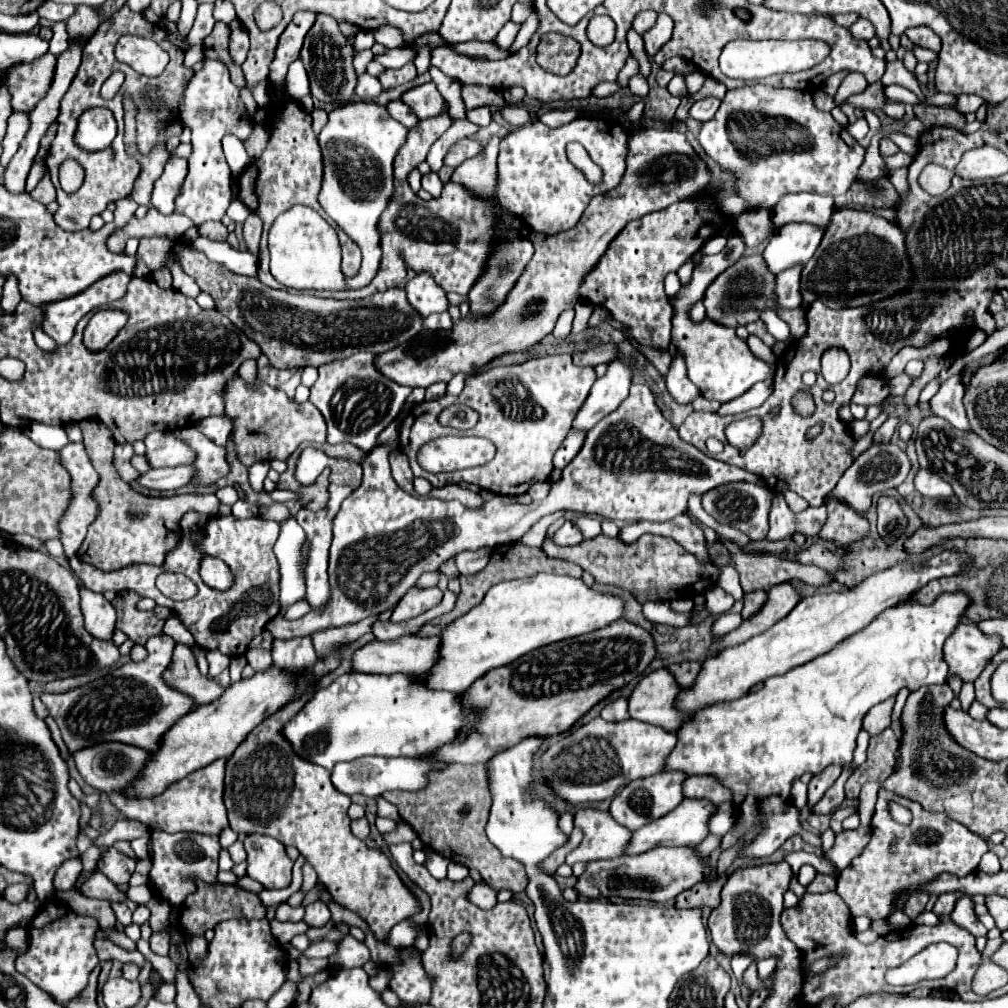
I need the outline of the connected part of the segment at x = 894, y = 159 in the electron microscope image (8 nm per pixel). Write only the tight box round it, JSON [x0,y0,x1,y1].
[883,152,911,170]

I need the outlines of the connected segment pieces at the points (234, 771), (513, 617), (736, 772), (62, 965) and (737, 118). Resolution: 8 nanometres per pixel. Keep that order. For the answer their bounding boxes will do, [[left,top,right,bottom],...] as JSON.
[[223,698,421,944],[429,574,625,692],[665,590,971,858],[15,902,99,1006],[701,84,865,210]]

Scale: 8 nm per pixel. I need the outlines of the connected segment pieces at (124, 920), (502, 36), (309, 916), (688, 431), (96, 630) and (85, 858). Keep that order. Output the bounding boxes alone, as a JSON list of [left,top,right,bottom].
[[111,900,137,926],[495,22,521,48],[303,900,331,928],[679,412,731,452],[81,588,115,640],[81,848,101,872]]

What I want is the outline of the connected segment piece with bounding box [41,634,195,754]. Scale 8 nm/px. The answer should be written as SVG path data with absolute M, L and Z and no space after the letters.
M159 634L147 640L147 658L141 662L127 662L99 680L83 684L63 694L41 694L43 704L57 720L61 736L69 752L81 750L95 742L123 742L145 748L147 752L157 750L157 738L169 730L179 718L195 708L193 698L181 694L163 680L163 672L171 664L175 640L167 634Z

